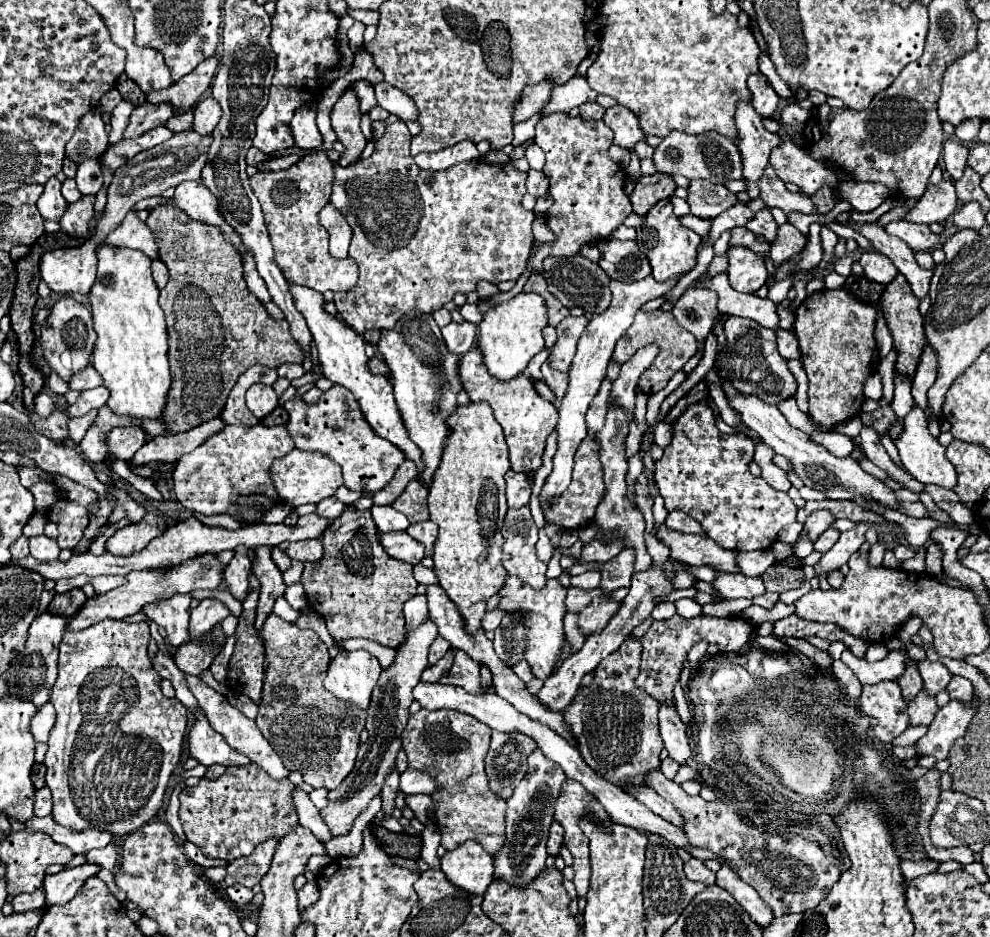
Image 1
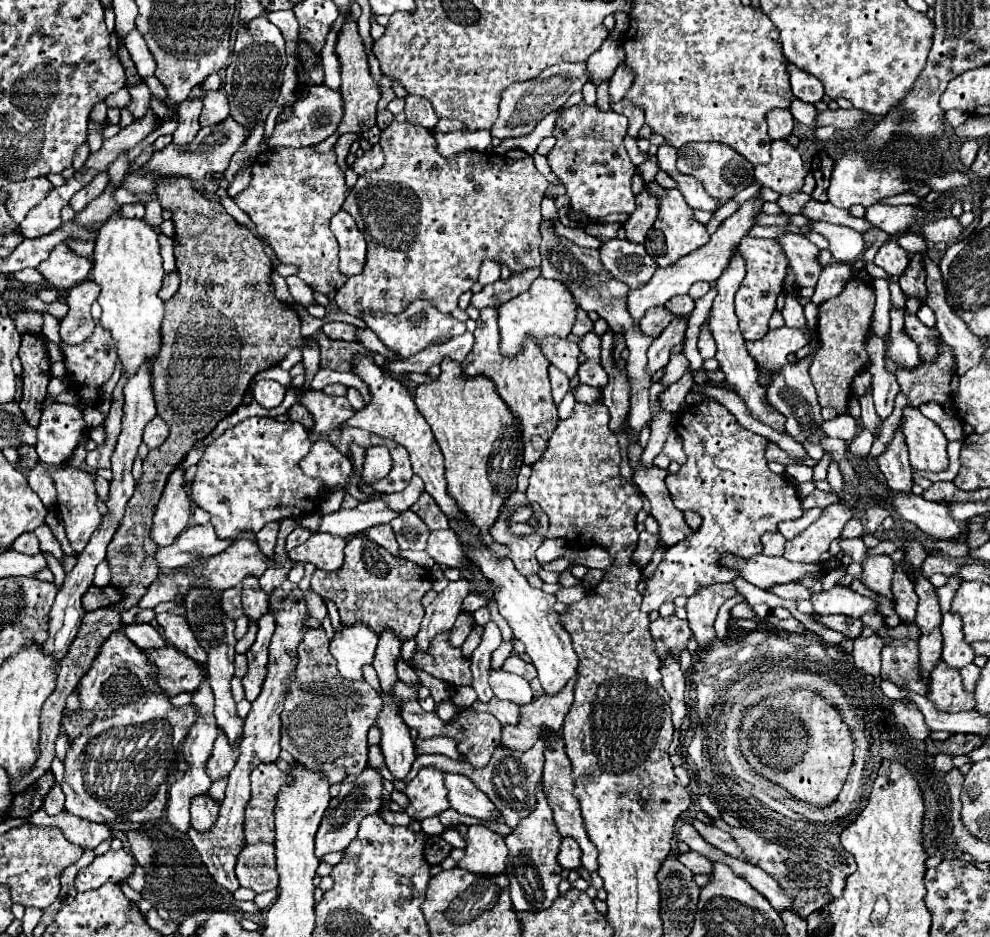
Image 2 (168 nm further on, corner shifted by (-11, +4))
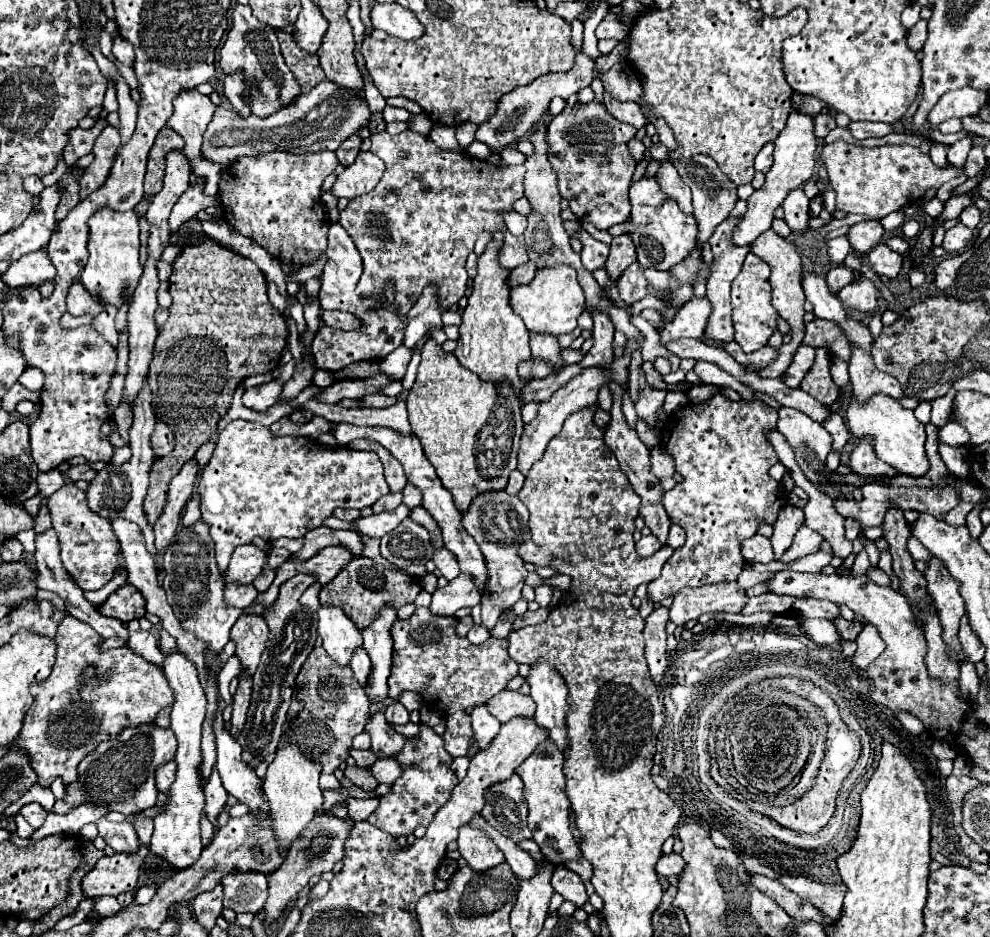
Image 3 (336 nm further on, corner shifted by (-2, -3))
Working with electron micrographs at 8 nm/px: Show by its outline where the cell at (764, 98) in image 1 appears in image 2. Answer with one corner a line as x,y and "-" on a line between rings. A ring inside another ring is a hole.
770,109
766,113
766,123
768,123
768,133
772,139
786,139
792,133
794,117
790,109

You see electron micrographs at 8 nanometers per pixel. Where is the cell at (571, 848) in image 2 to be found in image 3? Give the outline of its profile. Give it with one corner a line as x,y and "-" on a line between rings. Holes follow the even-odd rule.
557,866
553,870
551,886
553,886
553,890
557,894
563,896
563,900
573,902
575,908
583,908
585,902
589,900
587,894
585,894
585,884
581,882
581,878
575,872
571,872
571,870
563,868
563,866

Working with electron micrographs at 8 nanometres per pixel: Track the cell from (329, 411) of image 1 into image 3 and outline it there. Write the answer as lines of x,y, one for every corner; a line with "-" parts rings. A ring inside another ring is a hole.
361,438
361,440
353,440
349,446
357,448
357,450
371,450
371,452
379,454
379,458
383,462
383,468
385,468
385,480
387,480
391,492
401,492
405,488
407,478
405,478
403,466
379,442
371,442
367,438

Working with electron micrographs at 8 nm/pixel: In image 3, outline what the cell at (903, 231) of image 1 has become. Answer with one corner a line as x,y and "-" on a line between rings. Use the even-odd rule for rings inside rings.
959,222
959,224
953,226
951,230
947,230
945,240
943,240
943,248
945,248
947,252
961,252
961,250
967,246
967,242
971,240
971,236
973,236
973,230
967,228
967,226
963,226
963,224

